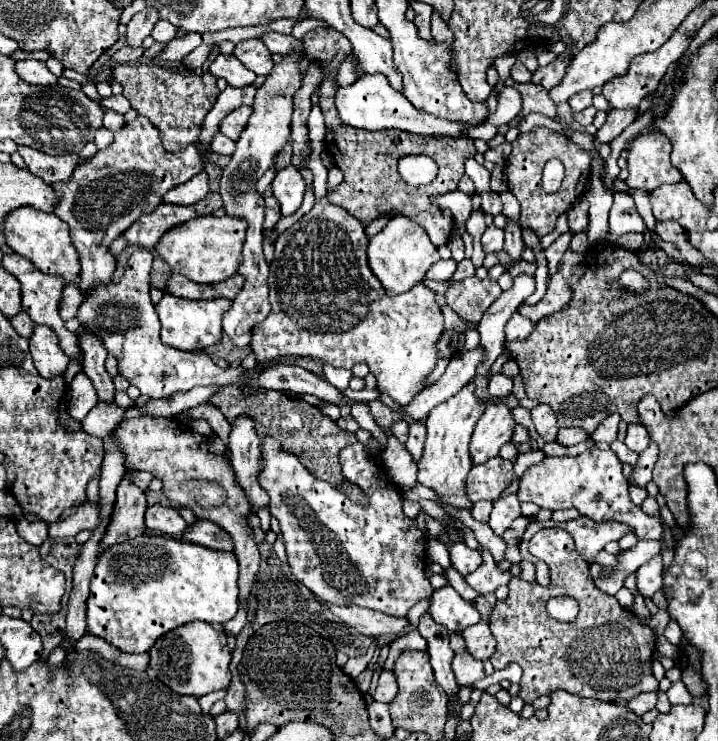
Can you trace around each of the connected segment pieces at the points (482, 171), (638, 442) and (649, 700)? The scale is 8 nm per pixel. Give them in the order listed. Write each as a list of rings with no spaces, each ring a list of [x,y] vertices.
[[[468,158],[468,162],[464,162],[466,166],[466,176],[476,184],[476,192],[488,192],[490,190],[490,172],[478,164],[474,158]]]
[[[628,424],[628,434],[626,434],[624,444],[630,450],[642,452],[648,446],[648,442],[650,442],[650,436],[648,436],[648,432],[646,432],[644,426],[640,426],[640,424]]]
[[[656,692],[638,694],[636,698],[632,698],[632,700],[628,702],[628,708],[630,708],[634,714],[638,714],[638,716],[642,716],[642,714],[648,712],[648,710],[652,710],[654,706],[656,706]]]

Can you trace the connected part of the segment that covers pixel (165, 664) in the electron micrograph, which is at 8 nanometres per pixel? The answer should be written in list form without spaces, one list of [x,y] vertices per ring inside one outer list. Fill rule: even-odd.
[[[192,622],[180,626],[162,638],[150,650],[150,668],[156,670],[158,678],[176,694],[184,696],[204,696],[230,686],[230,660],[232,654],[226,646],[226,634],[218,626],[208,626],[206,622]]]

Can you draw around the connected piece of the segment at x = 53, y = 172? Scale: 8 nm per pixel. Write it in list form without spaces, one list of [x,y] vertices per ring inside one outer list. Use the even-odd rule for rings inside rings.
[[[18,146],[18,152],[20,156],[24,158],[28,170],[42,178],[44,182],[48,184],[54,184],[54,182],[62,182],[62,180],[68,180],[78,164],[78,156],[76,154],[68,154],[68,156],[48,156],[48,154],[42,154],[34,148],[28,148],[28,146]]]

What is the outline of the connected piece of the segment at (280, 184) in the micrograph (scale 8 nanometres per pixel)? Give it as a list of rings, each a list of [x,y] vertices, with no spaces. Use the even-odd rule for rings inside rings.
[[[294,166],[282,168],[272,182],[272,192],[282,206],[282,216],[294,214],[300,208],[304,192],[306,192],[302,174]]]

